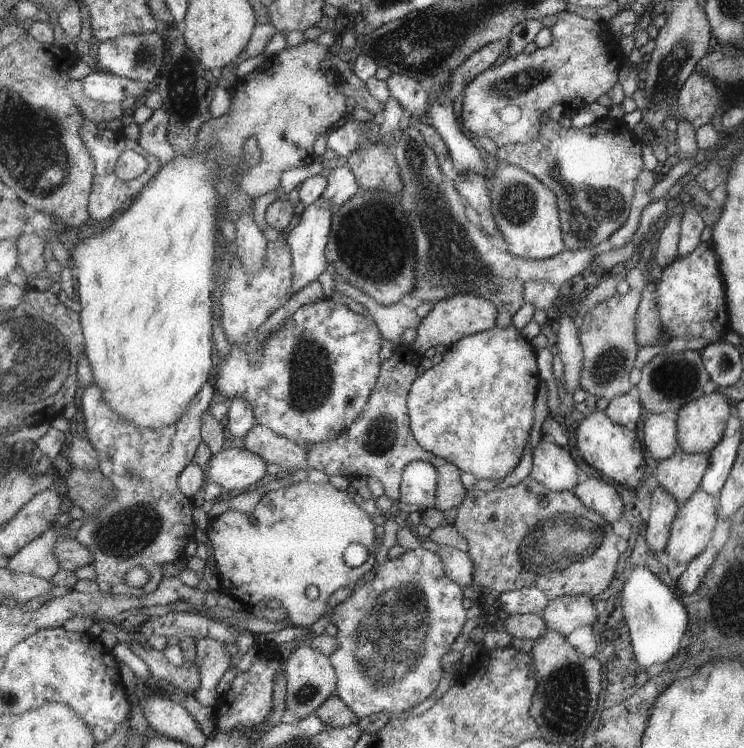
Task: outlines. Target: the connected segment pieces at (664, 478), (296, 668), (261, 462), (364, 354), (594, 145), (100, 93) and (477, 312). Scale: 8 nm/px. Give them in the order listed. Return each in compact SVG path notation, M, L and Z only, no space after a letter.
M679 449L672 457L658 463L650 481L666 488L681 504L686 503L700 489L711 463L711 453L688 453Z
M309 642L297 647L290 654L290 657L284 662L284 668L288 680L286 708L291 719L302 719L313 715L338 690L338 672L330 657L316 651Z
M245 446L221 451L210 460L209 479L225 492L236 494L269 474L269 463Z
M317 299L301 305L286 327L272 334L262 349L256 346L256 340L244 349L229 343L230 350L225 361L223 364L217 362L214 372L213 382L219 392L218 399L227 402L235 397L245 397L259 423L298 444L310 445L336 439L352 426L370 402L382 371L379 354L383 339L378 324L368 313L354 312L344 299Z
M607 116L599 118L582 129L562 128L561 124L546 120L540 128L540 135L530 143L517 143L506 147L497 146L497 156L509 165L529 171L546 184L557 196L562 218L562 231L567 249L600 245L609 240L629 218L637 176L644 169L643 143L626 121Z
M93 67L83 79L82 94L107 104L120 103L129 97L140 100L141 96L145 96L141 81L122 77L113 71L101 70L100 67Z
M458 294L454 297L446 298L438 302L416 328L418 335L416 341L413 341L413 348L421 356L429 348L439 346L439 344L442 344L448 350L468 336L491 330L497 324L497 314L499 314L499 310L487 297Z

